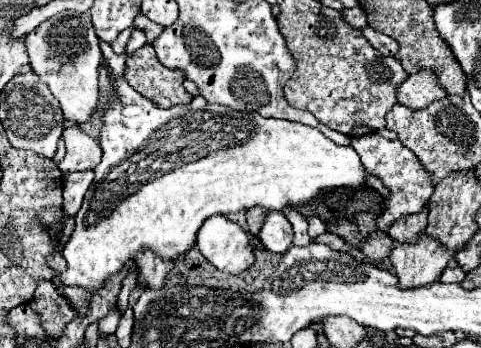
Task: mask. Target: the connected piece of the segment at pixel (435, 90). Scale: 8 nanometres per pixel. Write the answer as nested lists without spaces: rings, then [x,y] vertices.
[[[430,69],[418,71],[410,75],[404,85],[396,89],[396,97],[400,105],[406,105],[410,109],[426,109],[430,103],[442,99],[446,91],[438,85],[436,75]]]

